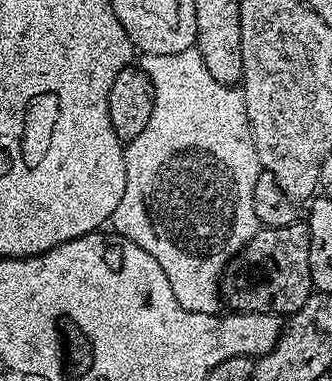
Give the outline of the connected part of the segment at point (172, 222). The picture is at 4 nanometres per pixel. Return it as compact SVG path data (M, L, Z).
M196 48L168 56L142 54L140 60L140 68L150 77L154 89L152 116L144 132L125 143L124 196L120 196L109 225L118 237L144 248L164 268L164 276L172 284L172 296L180 300L185 310L217 314L223 270L260 229L256 210L252 208L252 192L260 167L250 135L246 102L241 89L210 75Z

